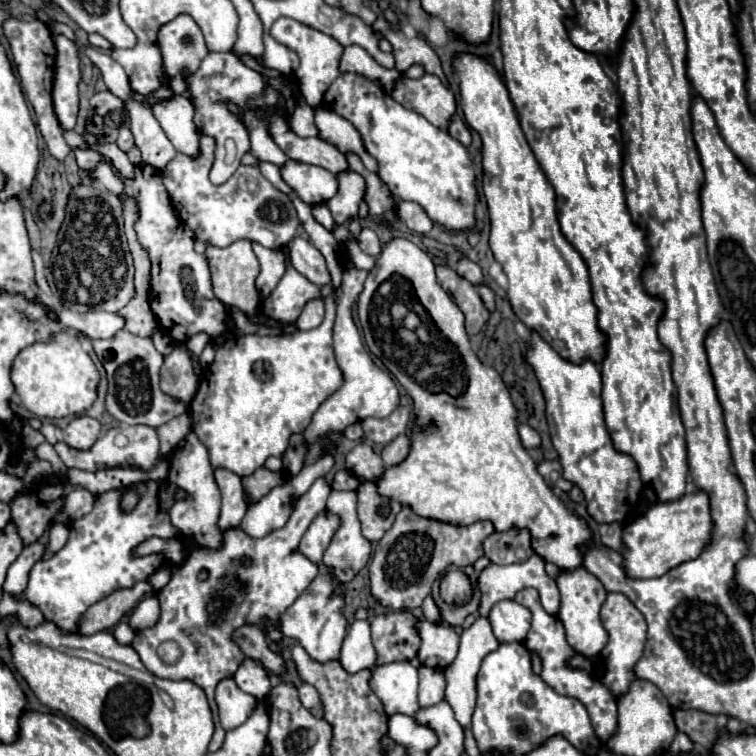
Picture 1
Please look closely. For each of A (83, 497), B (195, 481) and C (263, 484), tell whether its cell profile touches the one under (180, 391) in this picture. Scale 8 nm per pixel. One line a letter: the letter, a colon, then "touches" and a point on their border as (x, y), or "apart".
A: apart
B: apart
C: apart

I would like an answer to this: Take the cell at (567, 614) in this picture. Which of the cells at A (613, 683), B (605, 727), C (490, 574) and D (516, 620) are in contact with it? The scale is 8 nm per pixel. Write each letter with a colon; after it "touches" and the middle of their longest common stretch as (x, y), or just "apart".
A: touches (603, 625)
B: touches (565, 634)
C: touches (559, 595)
D: apart

